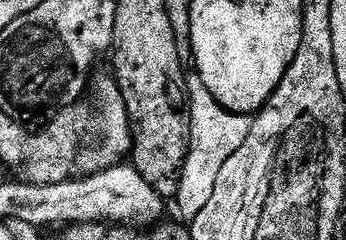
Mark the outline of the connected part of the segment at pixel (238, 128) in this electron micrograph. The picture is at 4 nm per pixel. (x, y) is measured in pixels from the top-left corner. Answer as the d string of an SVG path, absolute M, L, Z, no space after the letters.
M197 71L188 77L188 108L190 110L190 154L186 165L182 168L182 179L178 182L176 204L182 208L186 219L193 219L197 213L208 207L208 199L212 199L212 191L216 187L216 179L220 179L220 171L232 155L248 139L251 118L244 113L234 113L225 109L212 96Z

